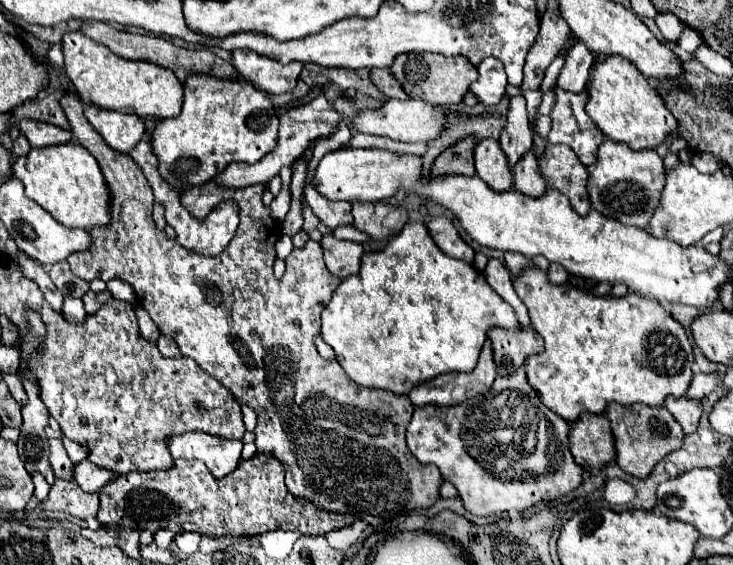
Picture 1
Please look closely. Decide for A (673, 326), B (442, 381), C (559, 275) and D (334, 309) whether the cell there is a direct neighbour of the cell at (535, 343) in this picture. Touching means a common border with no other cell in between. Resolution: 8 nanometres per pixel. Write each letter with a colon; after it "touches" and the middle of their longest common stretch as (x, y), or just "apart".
A: touches (537, 352)
B: touches (493, 355)
C: apart
D: touches (501, 327)

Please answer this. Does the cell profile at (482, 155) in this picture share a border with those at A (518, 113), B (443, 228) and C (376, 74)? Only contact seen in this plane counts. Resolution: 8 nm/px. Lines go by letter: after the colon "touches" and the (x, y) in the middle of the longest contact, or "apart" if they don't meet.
A: touches (505, 156)
B: apart
C: apart

